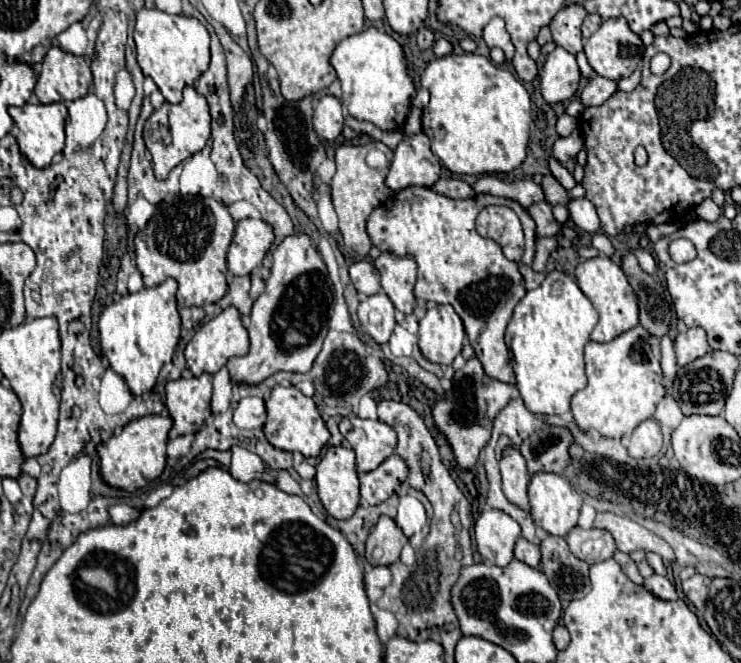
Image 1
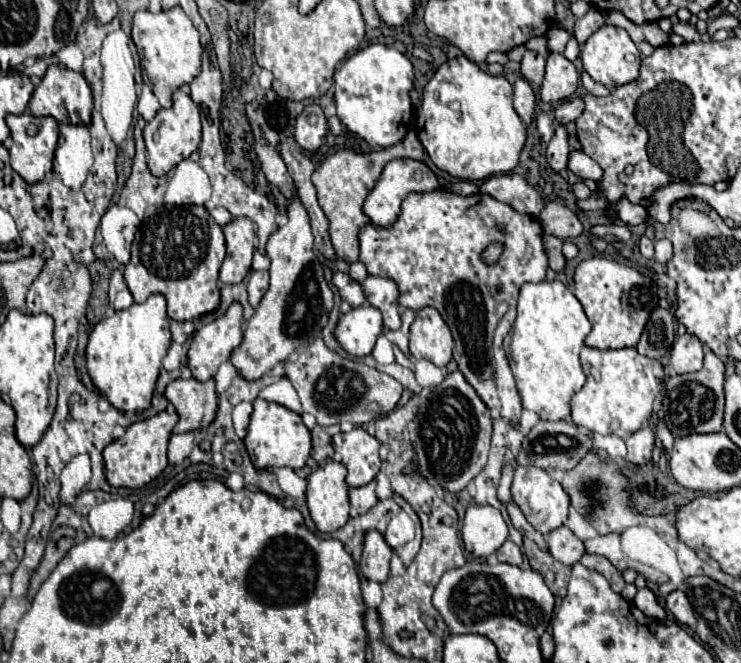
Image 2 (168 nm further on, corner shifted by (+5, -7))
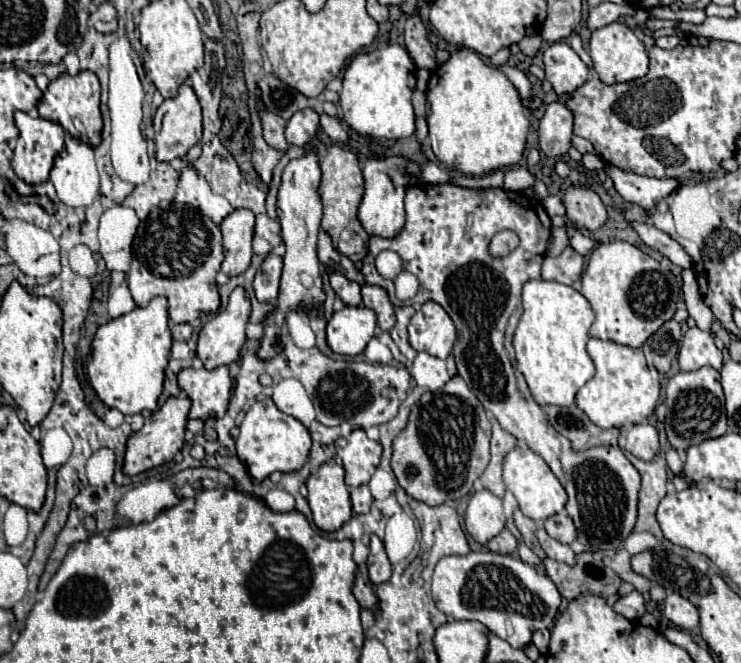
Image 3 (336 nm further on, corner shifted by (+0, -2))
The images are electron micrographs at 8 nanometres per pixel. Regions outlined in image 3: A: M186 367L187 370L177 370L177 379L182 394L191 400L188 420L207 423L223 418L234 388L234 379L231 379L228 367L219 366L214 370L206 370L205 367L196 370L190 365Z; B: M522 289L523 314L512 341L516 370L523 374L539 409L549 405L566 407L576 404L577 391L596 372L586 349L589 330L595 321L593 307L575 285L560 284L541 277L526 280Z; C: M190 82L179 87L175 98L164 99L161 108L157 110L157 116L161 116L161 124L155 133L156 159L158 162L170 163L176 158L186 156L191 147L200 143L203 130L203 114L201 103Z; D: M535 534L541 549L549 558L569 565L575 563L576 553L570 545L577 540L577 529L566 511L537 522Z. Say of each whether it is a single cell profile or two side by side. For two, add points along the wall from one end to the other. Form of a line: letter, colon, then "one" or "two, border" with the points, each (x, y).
A: one
B: one
C: one
D: two, border (543, 522), (544, 529), (552, 537), (563, 544), (569, 545)

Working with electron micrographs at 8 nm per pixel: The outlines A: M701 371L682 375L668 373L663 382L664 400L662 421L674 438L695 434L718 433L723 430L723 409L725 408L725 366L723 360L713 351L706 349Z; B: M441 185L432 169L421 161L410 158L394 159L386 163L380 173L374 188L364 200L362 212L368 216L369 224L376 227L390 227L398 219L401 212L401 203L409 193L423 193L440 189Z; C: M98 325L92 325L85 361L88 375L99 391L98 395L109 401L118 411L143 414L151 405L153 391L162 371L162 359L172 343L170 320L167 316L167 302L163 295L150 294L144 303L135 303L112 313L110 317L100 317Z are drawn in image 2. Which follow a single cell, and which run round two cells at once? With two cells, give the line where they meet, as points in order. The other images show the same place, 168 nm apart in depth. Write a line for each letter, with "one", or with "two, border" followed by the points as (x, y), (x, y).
A: one
B: one
C: one

